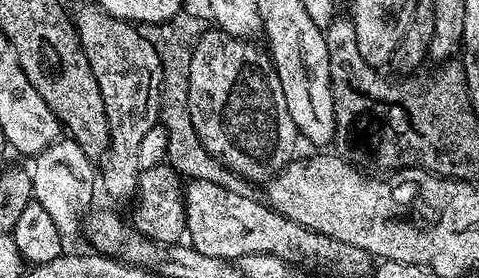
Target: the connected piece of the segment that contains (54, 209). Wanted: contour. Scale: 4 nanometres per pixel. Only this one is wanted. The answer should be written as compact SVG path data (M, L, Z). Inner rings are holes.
M60 138L50 144L44 151L39 152L33 159L30 173L33 178L34 200L44 210L48 210L52 222L56 222L56 230L63 238L70 238L80 232L80 218L78 222L78 200L88 200L94 194L94 184L96 188L96 166L91 157L81 150L79 144L69 138Z

